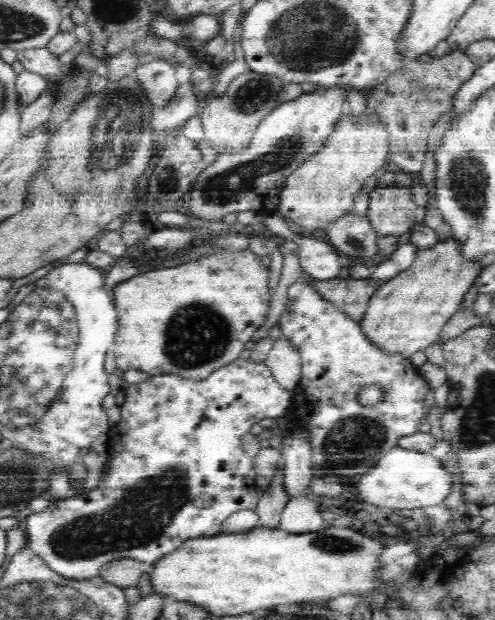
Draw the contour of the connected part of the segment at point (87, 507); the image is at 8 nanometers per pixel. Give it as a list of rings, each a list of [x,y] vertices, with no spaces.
[[[246,355],[236,359],[230,365],[220,367],[213,371],[206,379],[197,380],[187,378],[176,374],[152,374],[144,381],[138,383],[129,383],[123,387],[124,401],[120,405],[120,421],[114,426],[114,433],[112,437],[108,436],[108,464],[111,467],[110,473],[106,477],[100,479],[99,485],[84,496],[73,496],[72,498],[60,499],[51,504],[45,511],[38,511],[38,513],[30,514],[26,517],[23,527],[28,533],[28,547],[38,556],[41,557],[52,570],[76,579],[91,578],[98,576],[101,566],[114,560],[132,558],[141,562],[155,564],[160,559],[164,559],[166,555],[179,549],[185,542],[195,538],[204,538],[215,536],[221,533],[222,523],[234,511],[240,509],[255,509],[260,502],[261,492],[257,488],[256,475],[254,475],[253,458],[244,452],[242,439],[244,435],[258,425],[264,418],[284,418],[291,412],[295,405],[294,390],[282,386],[272,368],[266,362],[259,362],[251,360]]]

